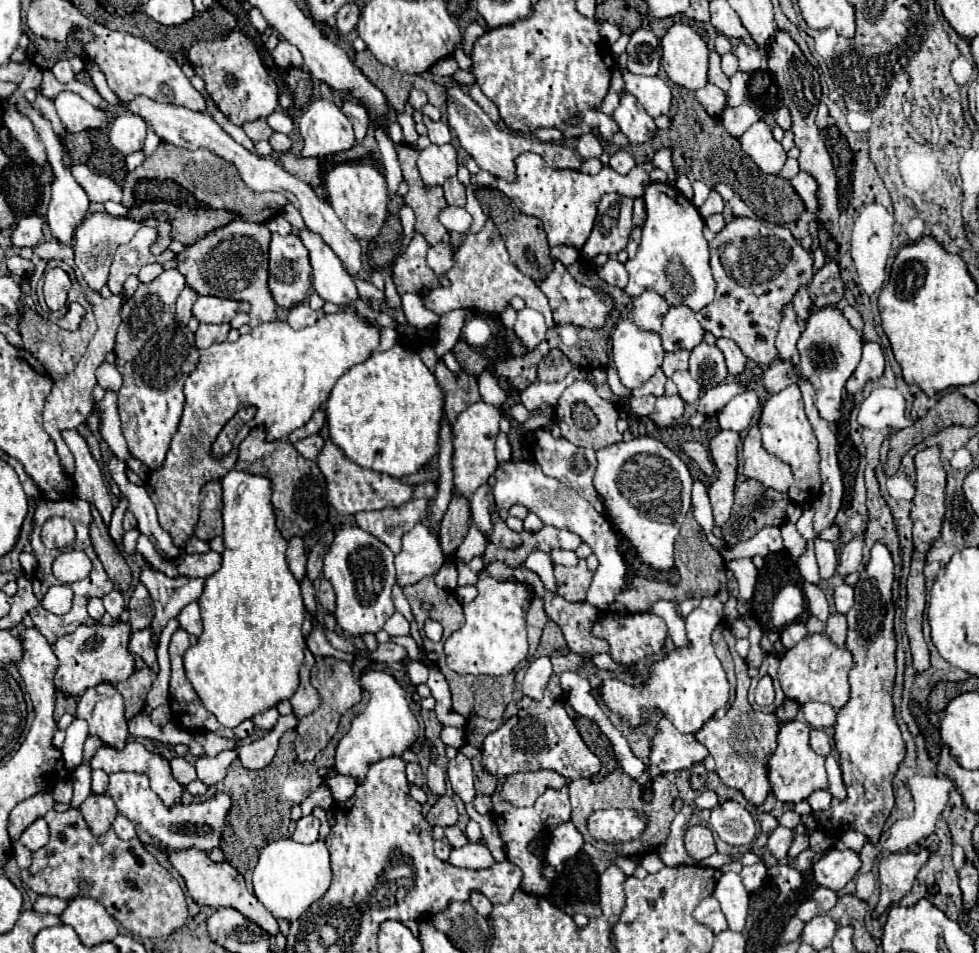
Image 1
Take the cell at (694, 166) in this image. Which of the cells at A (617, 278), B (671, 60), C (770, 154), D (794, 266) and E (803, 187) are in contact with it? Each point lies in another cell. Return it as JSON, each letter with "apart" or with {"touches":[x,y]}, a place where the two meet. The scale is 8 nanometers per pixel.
{"A":"apart","B":{"touches":[687,88]},"C":{"touches":[753,160]},"D":{"touches":[770,222]},"E":{"touches":[797,194]}}

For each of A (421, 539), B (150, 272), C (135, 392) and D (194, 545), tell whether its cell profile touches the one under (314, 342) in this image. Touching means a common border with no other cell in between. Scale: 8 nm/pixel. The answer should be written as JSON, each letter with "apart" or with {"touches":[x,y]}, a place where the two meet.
{"A":"apart","B":"apart","C":{"touches":[182,412]},"D":{"touches":[185,540]}}

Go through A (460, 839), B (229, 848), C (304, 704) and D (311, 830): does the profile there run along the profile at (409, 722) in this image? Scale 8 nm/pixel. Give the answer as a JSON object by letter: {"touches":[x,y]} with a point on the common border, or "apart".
{"A":"apart","B":{"touches":[350,725]},"C":"apart","D":"apart"}

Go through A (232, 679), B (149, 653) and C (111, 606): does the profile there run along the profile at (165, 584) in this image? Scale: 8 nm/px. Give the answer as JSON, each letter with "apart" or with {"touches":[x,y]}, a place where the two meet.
{"A":{"touches":[202,590]},"B":{"touches":[153,633]},"C":"apart"}

